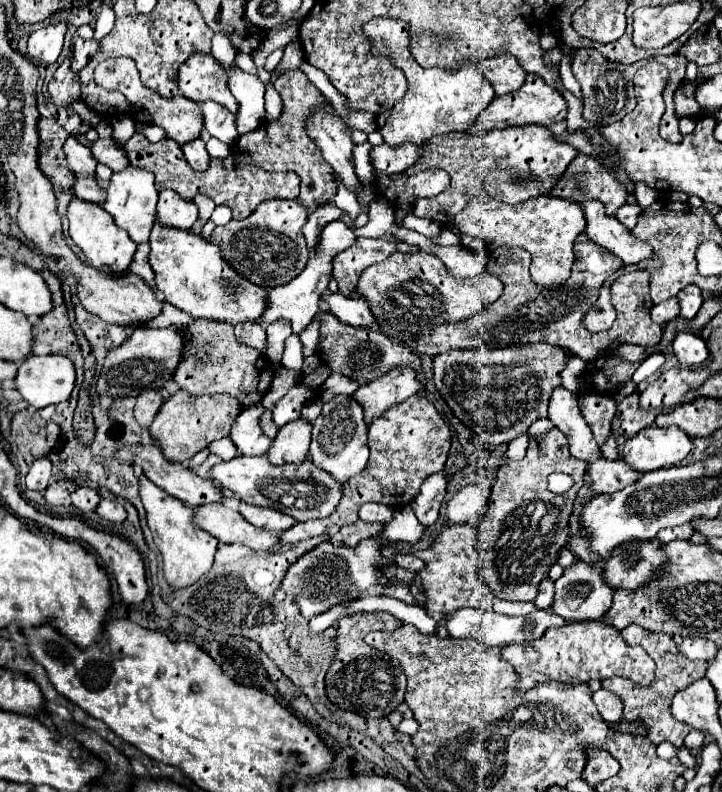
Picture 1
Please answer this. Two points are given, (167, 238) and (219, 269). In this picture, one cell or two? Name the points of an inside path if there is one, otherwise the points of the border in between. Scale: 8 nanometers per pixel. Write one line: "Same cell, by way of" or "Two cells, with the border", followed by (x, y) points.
Same cell, by way of (194, 254)

